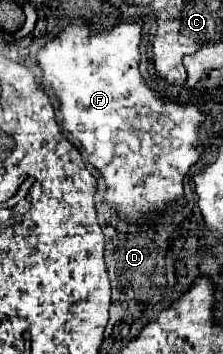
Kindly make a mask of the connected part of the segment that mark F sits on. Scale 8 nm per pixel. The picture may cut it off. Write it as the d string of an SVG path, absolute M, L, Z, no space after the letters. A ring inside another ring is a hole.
M74 21L54 41L50 41L40 53L38 63L44 69L44 85L50 85L60 99L62 123L84 147L88 161L102 173L106 181L104 201L112 213L140 219L148 211L166 209L174 201L182 199L182 179L190 165L200 157L198 125L204 119L194 105L180 107L166 99L160 99L140 77L140 23L120 23L110 31L96 33L88 25Z

